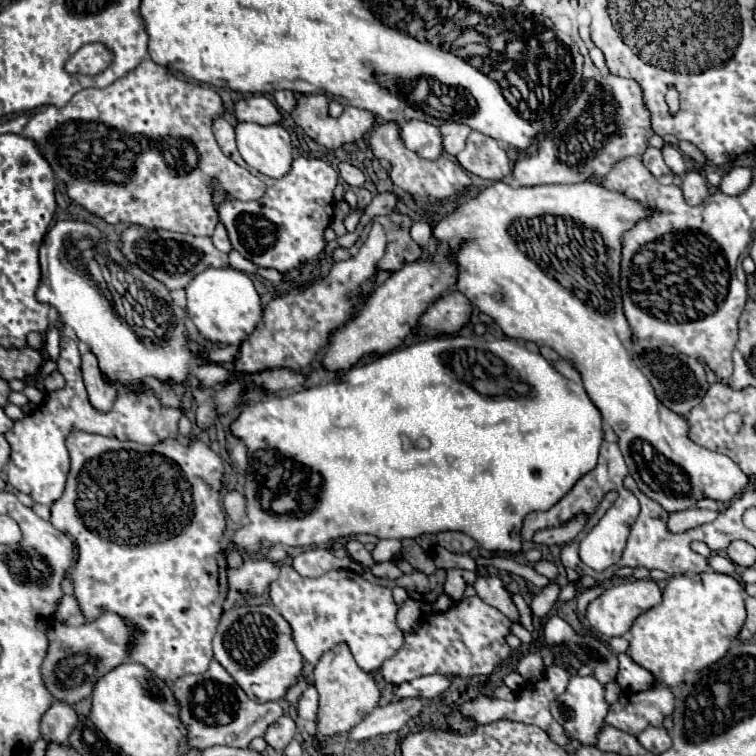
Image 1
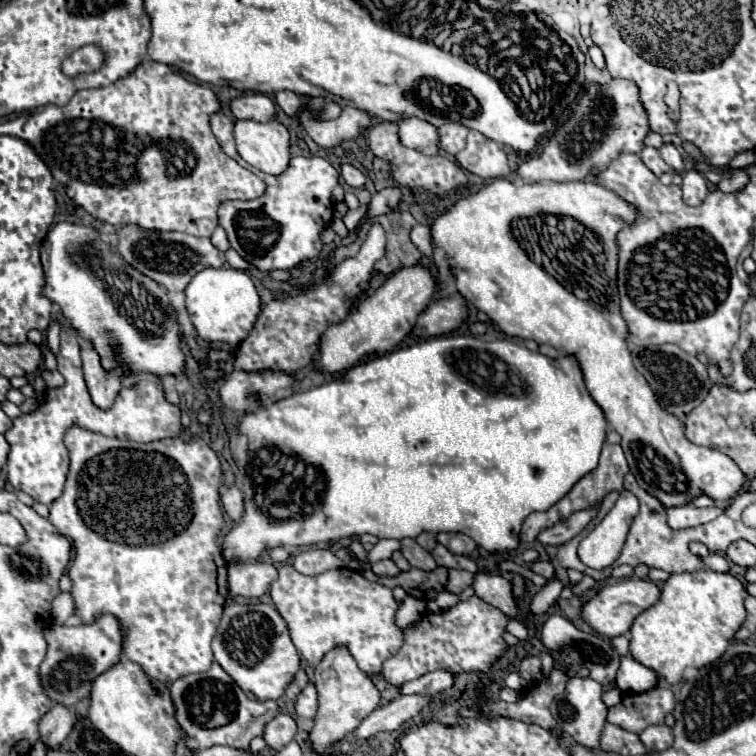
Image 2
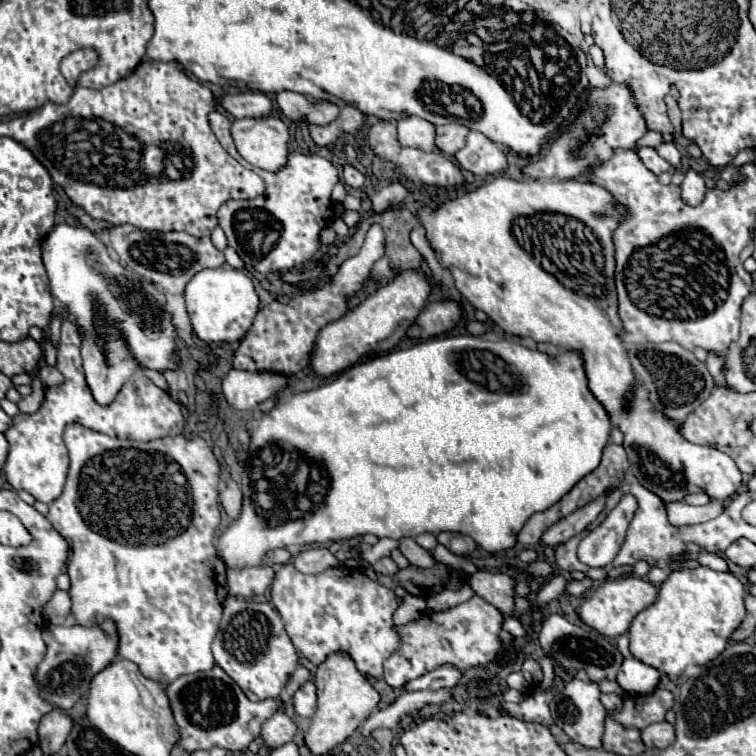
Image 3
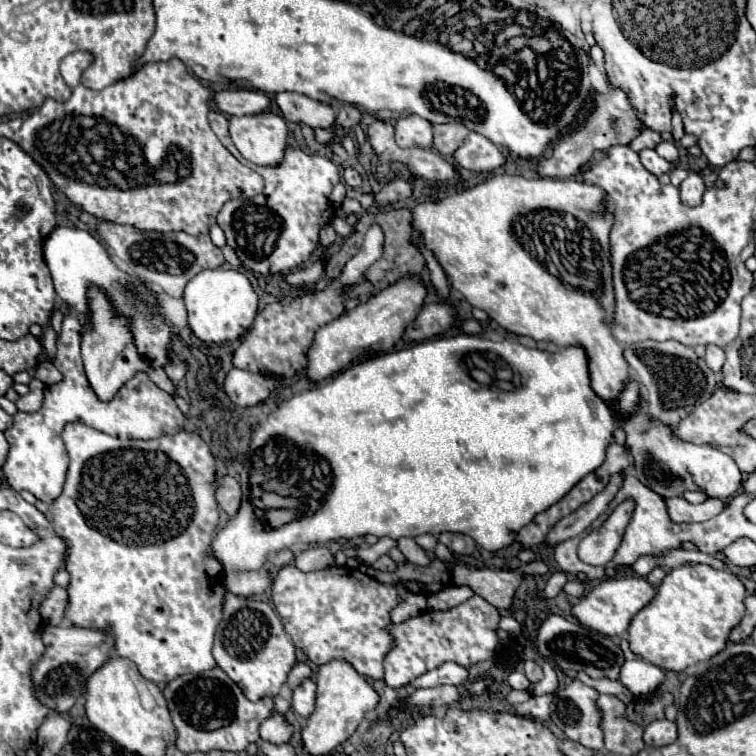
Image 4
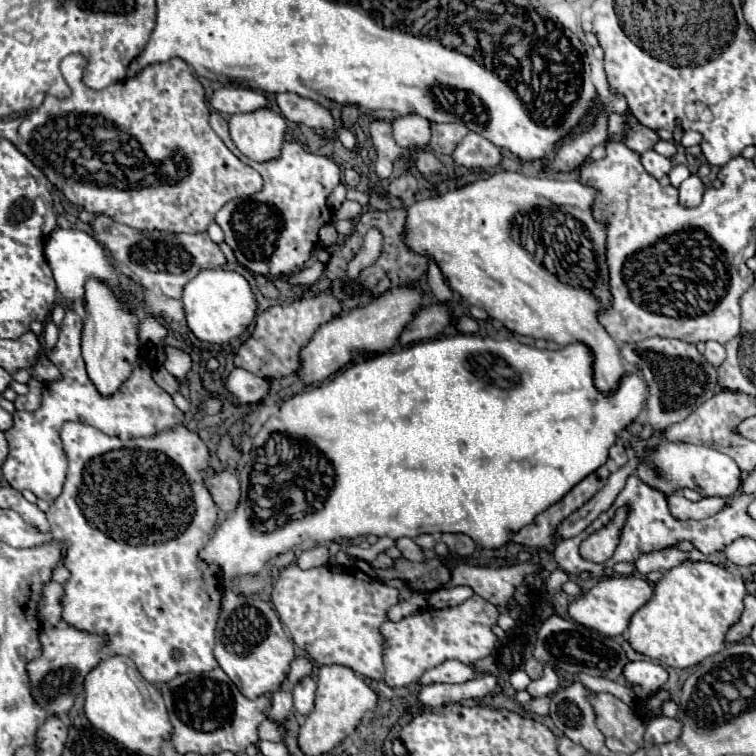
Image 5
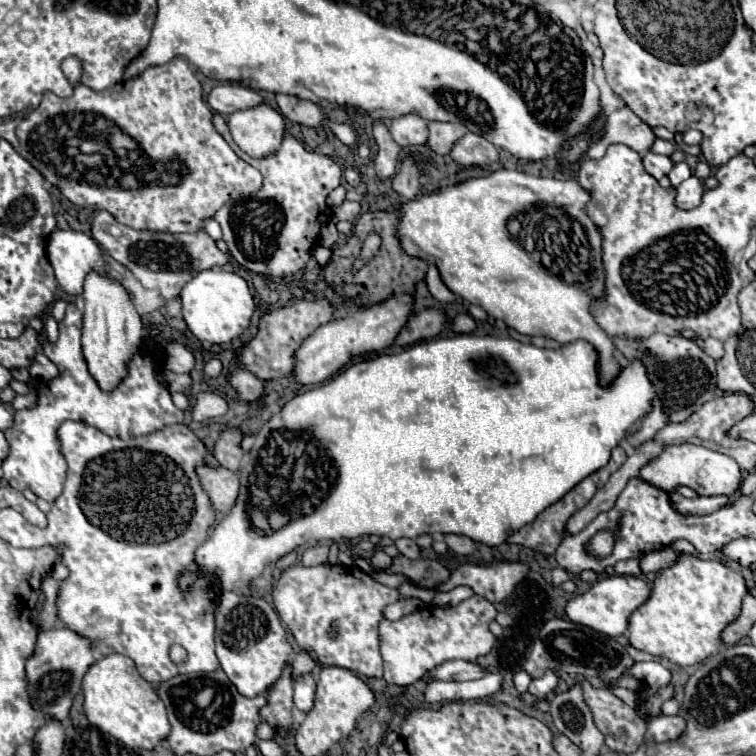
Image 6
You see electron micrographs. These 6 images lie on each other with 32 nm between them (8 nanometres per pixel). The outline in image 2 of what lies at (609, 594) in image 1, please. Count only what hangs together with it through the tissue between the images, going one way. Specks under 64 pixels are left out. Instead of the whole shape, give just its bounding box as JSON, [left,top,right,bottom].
[582,578,660,638]

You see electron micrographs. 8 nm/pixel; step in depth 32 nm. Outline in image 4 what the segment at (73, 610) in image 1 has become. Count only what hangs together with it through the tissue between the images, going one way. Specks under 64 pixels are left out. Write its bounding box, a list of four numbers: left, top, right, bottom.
[40,586,68,624]

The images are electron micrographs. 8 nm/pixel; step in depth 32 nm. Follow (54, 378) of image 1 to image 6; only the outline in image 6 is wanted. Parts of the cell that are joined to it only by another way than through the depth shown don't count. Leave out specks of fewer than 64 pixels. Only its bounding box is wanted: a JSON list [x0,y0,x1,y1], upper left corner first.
[30,350,60,382]

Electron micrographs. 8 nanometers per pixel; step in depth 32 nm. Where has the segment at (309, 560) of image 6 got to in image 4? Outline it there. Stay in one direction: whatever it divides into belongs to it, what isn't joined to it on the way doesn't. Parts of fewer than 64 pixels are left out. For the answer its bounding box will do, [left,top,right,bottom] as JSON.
[296,546,334,572]

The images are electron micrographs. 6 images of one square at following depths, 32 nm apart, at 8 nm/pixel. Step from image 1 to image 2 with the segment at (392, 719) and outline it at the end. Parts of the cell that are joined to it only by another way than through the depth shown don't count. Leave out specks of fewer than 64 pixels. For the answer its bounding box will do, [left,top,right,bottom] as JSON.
[354,694,432,738]

